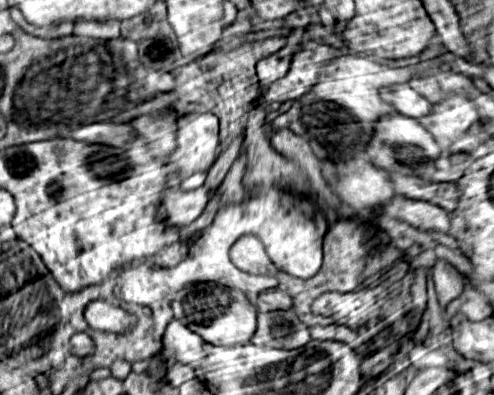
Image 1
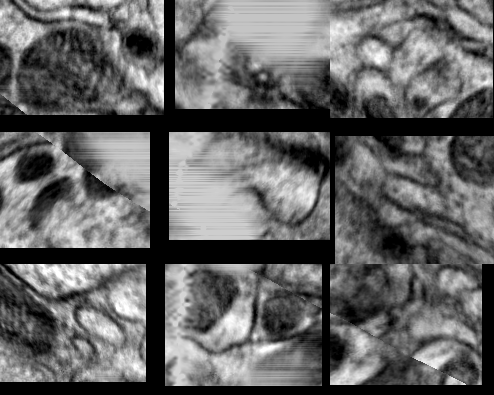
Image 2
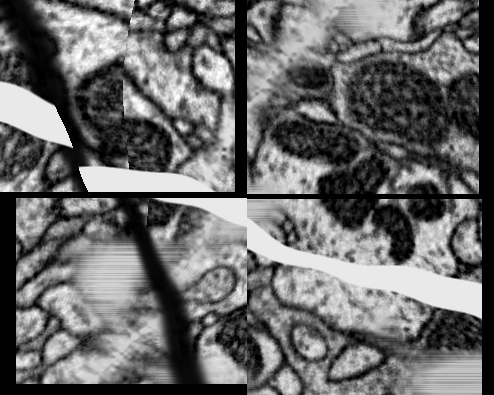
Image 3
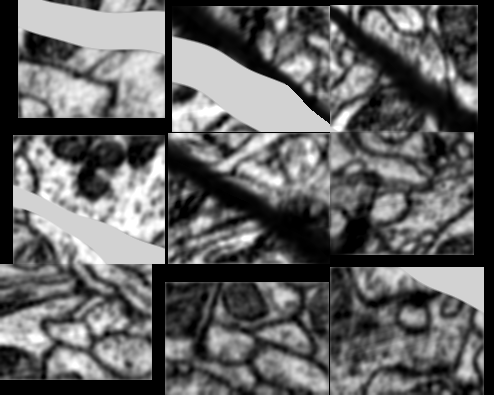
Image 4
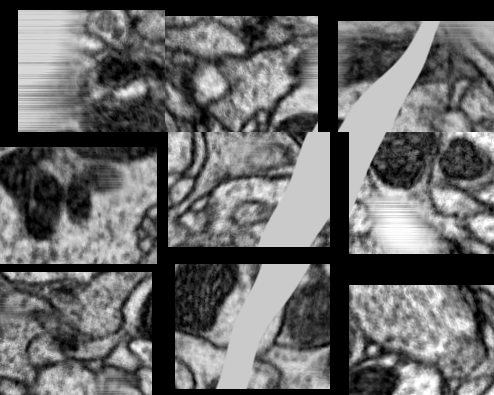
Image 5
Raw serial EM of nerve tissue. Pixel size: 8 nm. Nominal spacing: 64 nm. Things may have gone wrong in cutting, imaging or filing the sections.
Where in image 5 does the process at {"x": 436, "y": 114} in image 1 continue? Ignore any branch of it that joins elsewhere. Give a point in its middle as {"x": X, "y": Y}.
{"x": 484, "y": 100}

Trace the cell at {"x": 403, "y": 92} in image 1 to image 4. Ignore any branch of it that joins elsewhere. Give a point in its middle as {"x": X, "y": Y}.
{"x": 74, "y": 334}

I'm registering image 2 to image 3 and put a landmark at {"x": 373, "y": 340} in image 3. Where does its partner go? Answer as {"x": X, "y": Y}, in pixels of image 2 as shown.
{"x": 76, "y": 298}

